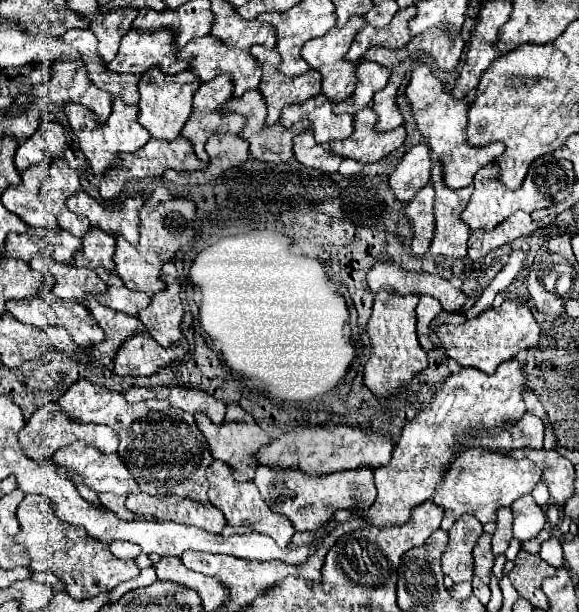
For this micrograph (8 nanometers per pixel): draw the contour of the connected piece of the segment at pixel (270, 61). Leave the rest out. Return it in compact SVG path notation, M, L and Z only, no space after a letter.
M262 45L250 47L250 53L262 65L262 81L258 85L260 93L268 105L266 123L276 123L282 115L282 107L286 103L304 103L306 99L320 93L322 75L318 71L308 71L298 77L288 77L280 73L282 57L276 49L264 49Z

